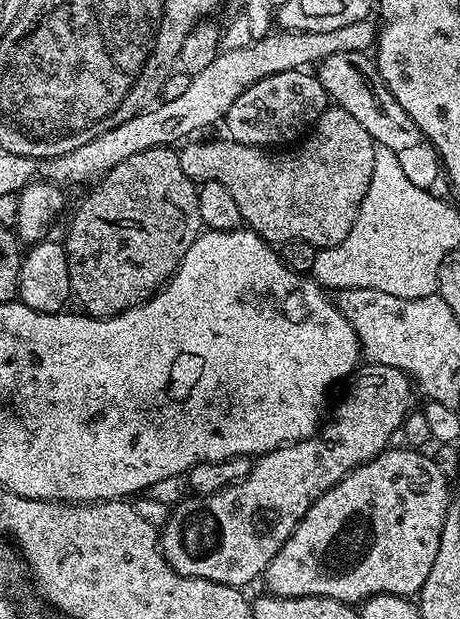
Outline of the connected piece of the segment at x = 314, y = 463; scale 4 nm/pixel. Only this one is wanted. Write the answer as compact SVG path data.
M364 364L347 379L346 386L349 386L348 395L337 404L333 414L331 411L330 418L333 418L333 422L325 421L319 436L292 442L289 446L279 446L268 454L261 454L253 461L252 470L241 482L235 482L233 486L227 486L213 494L185 497L171 507L159 531L160 551L176 574L237 588L247 587L247 582L252 582L255 578L257 581L270 560L278 556L282 544L290 540L294 528L304 519L318 496L334 488L334 484L342 481L354 468L366 464L383 450L389 449L391 442L388 441L395 434L397 437L398 431L414 409L412 379L398 368Z

